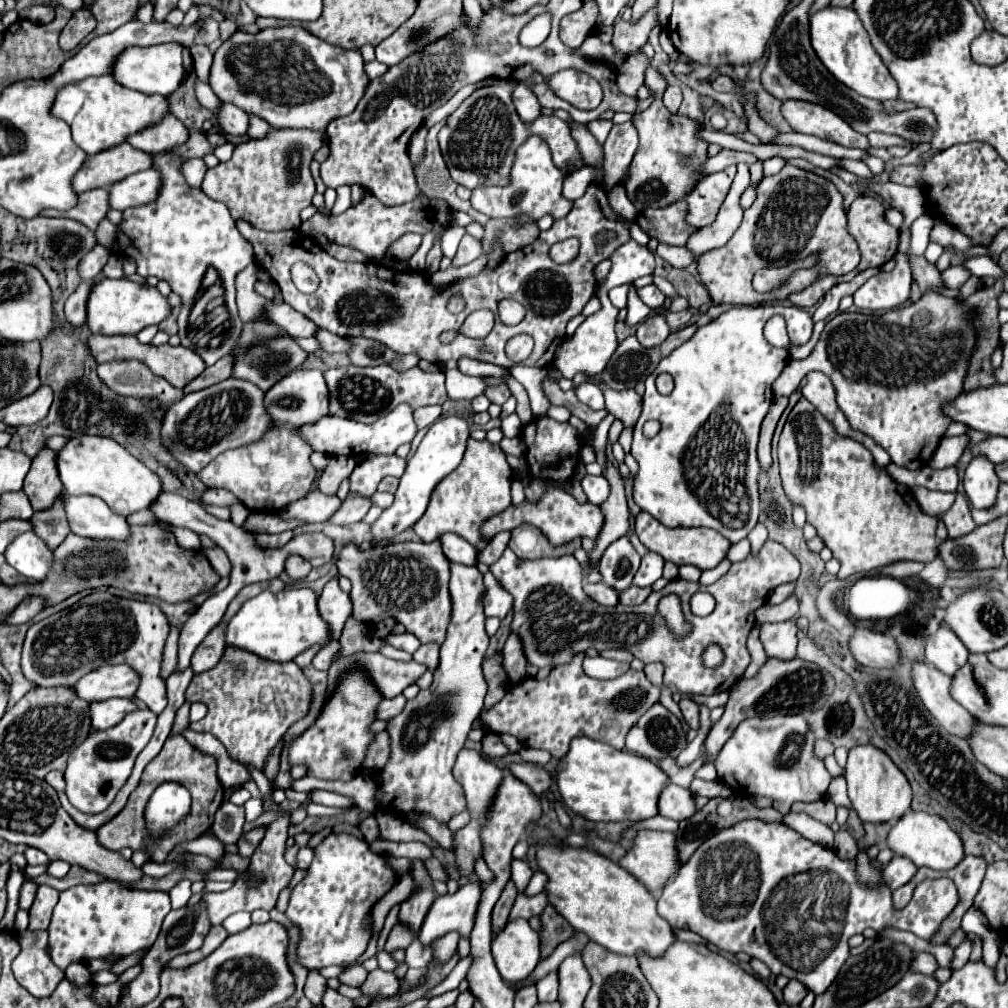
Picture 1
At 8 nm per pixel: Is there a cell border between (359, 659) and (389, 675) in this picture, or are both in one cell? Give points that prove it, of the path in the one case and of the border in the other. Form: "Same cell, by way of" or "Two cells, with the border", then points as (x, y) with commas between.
Same cell, by way of (378, 668)

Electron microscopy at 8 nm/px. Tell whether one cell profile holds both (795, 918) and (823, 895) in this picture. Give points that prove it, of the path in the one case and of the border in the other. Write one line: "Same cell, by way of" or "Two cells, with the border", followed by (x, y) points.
Same cell, by way of (798, 915), (810, 897)

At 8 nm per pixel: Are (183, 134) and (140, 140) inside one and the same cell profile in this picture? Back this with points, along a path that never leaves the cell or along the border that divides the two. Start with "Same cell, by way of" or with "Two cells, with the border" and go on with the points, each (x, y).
Same cell, by way of (162, 144)

